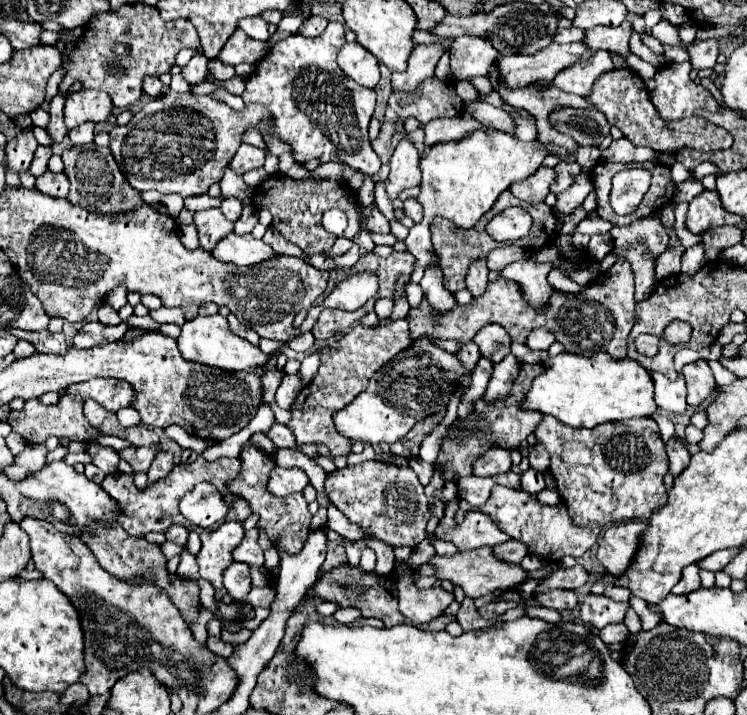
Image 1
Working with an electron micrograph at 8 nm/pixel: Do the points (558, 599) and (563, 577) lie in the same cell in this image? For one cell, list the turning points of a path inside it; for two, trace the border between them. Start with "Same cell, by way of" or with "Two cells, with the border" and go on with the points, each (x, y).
Two cells, with the border (534, 593), (539, 594), (542, 592), (552, 591), (553, 589), (572, 589), (573, 591), (576, 591)

